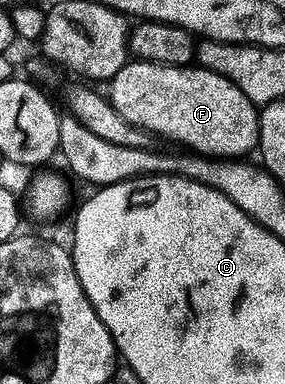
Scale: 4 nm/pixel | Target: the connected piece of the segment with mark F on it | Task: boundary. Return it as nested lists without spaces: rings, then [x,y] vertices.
[[[148,60],[128,62],[109,85],[108,99],[129,124],[149,132],[151,137],[163,136],[174,144],[183,144],[186,147],[183,149],[201,157],[221,158],[223,161],[248,157],[246,155],[260,144],[262,125],[259,109],[239,90],[231,77],[229,80],[218,72],[198,67],[173,68],[168,64],[150,64]]]

